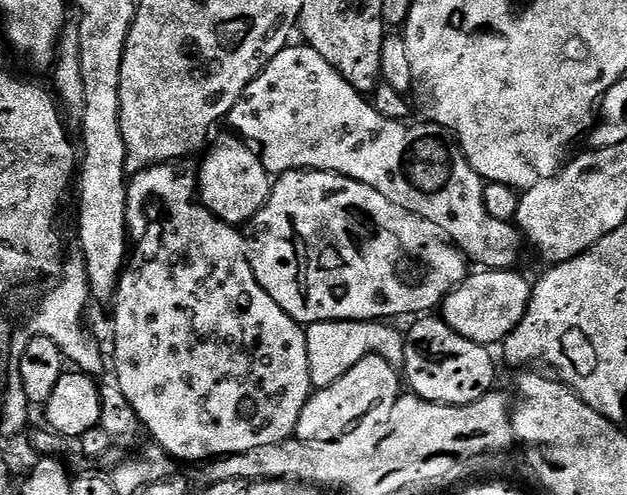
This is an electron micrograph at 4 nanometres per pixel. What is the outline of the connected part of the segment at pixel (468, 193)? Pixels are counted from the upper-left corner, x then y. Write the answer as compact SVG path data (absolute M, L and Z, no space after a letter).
M290 46L282 50L279 54L275 54L275 58L271 58L269 65L247 86L244 97L229 111L227 117L227 124L230 124L230 126L234 128L230 129L232 129L240 139L259 149L259 155L261 161L265 163L266 170L271 174L308 170L311 172L334 172L340 176L349 176L352 180L358 180L377 191L381 191L384 198L389 198L391 202L395 202L396 205L403 207L404 210L409 210L416 215L422 216L423 219L429 219L452 243L456 244L457 247L465 253L470 261L478 260L478 262L481 263L478 265L484 266L489 270L512 269L514 265L516 265L513 263L521 256L521 240L523 244L522 233L518 231L510 221L495 218L489 212L489 206L485 202L486 181L482 180L481 175L470 166L468 156L461 151L461 145L457 143L449 129L442 128L441 125L432 122L417 124L418 122L409 123L404 120L389 120L383 114L379 114L379 110L374 108L372 103L370 103L362 93L356 92L351 86L351 82L343 79L342 76L329 65L327 58L323 58L323 54L319 54L315 49L308 46L300 47L301 48Z

